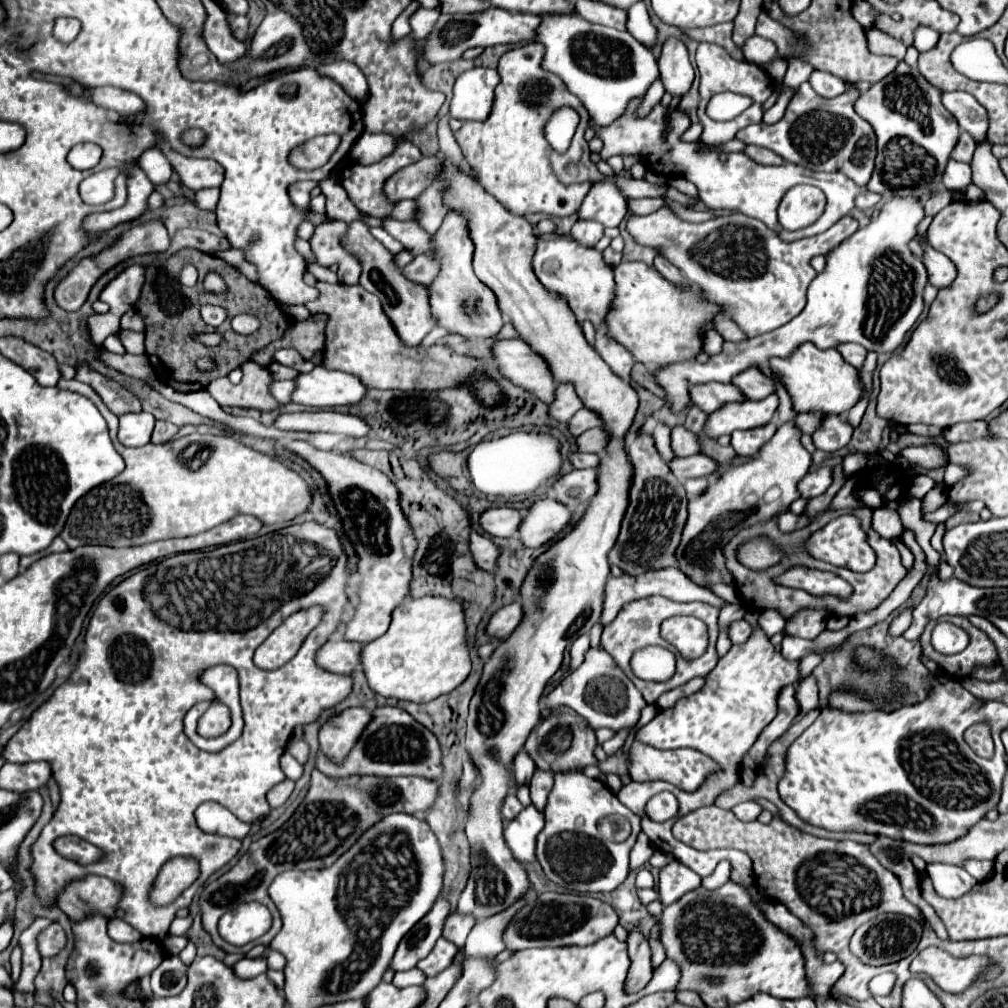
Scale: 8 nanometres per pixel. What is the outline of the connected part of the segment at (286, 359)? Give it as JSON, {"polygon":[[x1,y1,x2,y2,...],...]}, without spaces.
{"polygon":[[279,349,279,351,275,353,275,361,281,363,281,365,287,365,287,367,293,367,293,369,297,369,299,373,307,373,309,369,315,367,315,365,311,365,309,361,305,361,305,359,301,357,301,353,295,351,295,349]]}

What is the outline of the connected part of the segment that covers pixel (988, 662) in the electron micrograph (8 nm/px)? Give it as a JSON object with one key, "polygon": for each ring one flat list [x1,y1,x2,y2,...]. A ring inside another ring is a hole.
{"polygon":[[943,617,943,619,937,619,937,621,929,623,925,627,923,635,921,635,921,645,923,645,923,655,937,661,937,665,953,679,965,679,965,677,971,675,971,671,975,667,979,667,979,665,981,667,995,667,997,661,999,661,997,647,993,645,993,641,983,631,973,627,967,621,967,617],[939,621,949,621,949,623,959,625,961,629,965,629,969,633,969,639,971,639,967,649,963,649,961,653,955,653,955,655,937,653,931,645,931,631]]}

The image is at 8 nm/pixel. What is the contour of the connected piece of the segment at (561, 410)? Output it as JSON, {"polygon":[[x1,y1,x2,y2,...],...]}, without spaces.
{"polygon":[[559,383,557,387,557,397,549,407,549,415,557,421,569,421,579,409,583,407,583,401,575,393,573,383]]}

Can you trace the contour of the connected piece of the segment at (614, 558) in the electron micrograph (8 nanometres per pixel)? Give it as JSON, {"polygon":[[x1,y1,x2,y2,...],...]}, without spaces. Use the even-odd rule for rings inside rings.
{"polygon":[[641,429,637,439,627,447,633,465,633,481,629,487,629,505,621,523,617,543,609,553,609,561,625,575,641,575,649,569,677,565,675,551,681,543,683,525,687,523,687,493,683,481,675,479,669,465,661,459,651,437,651,429]]}

